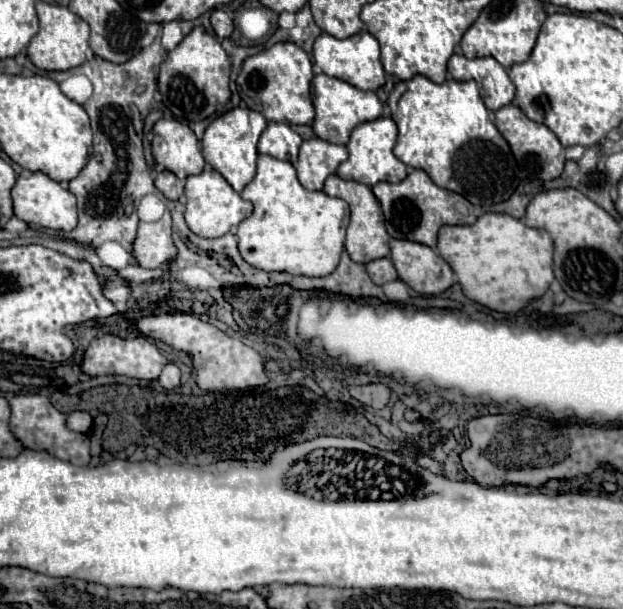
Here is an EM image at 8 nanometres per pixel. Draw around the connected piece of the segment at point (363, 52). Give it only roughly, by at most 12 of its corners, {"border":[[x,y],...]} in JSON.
{"border":[[369,31],[321,33],[313,61],[357,89],[385,85],[379,43]]}

